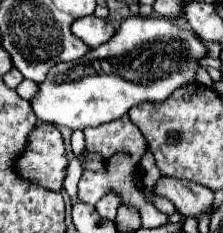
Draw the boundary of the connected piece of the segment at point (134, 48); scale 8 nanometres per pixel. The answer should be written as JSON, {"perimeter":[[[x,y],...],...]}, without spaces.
{"perimeter":[[[128,17],[106,43],[106,53],[104,45],[100,45],[76,61],[56,63],[46,73],[46,79],[38,83],[30,105],[42,123],[68,129],[98,127],[126,115],[136,103],[166,99],[174,89],[192,83],[198,65],[194,57],[198,59],[204,53],[204,43],[176,21]]]}

